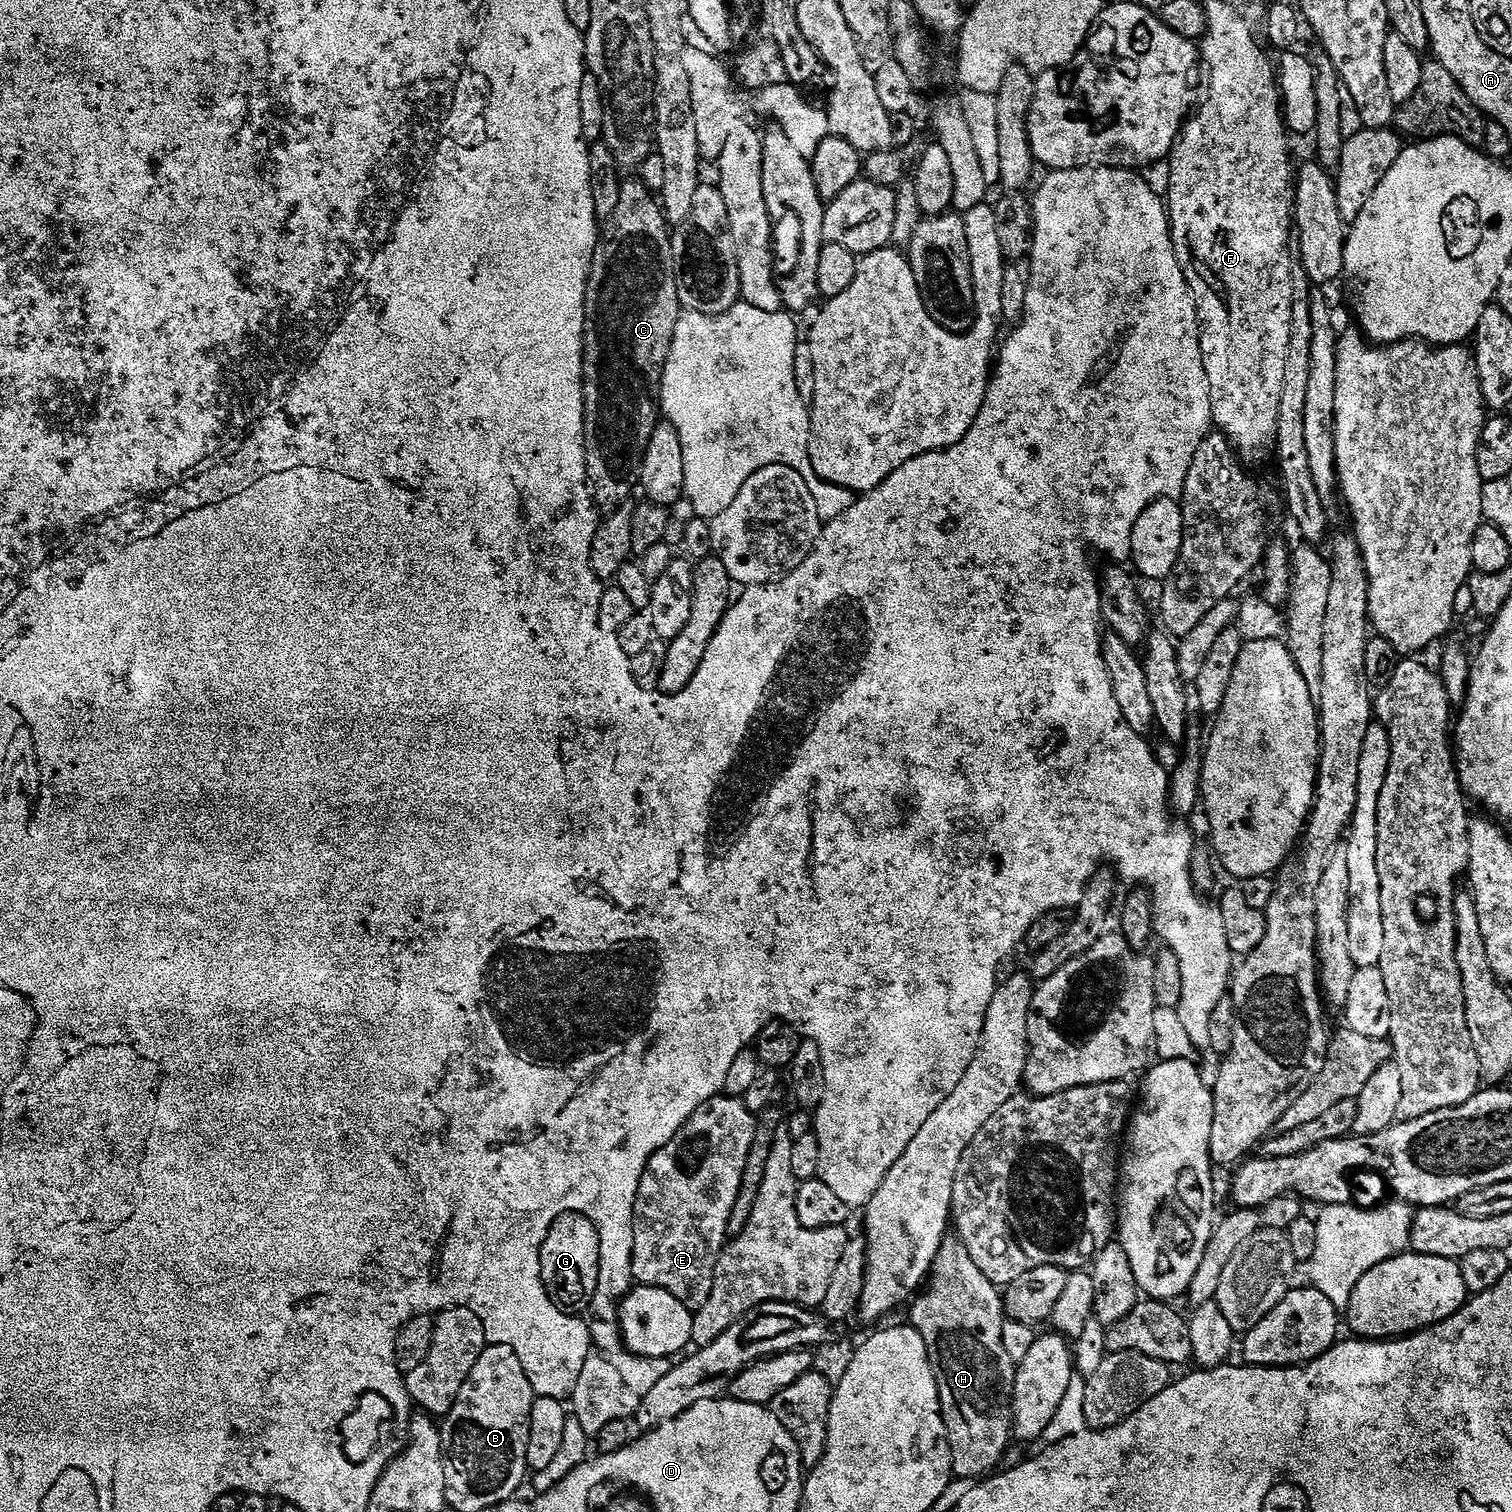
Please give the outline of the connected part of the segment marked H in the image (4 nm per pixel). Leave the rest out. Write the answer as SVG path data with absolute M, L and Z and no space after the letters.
M949 1234L944 1237L938 1250L926 1287L911 1301L910 1307L911 1327L916 1328L918 1334L922 1334L926 1342L928 1361L936 1375L940 1409L952 1447L953 1477L979 1481L1001 1467L1000 1459L1003 1458L1008 1443L1013 1443L1014 1440L1012 1399L1018 1364L1006 1354L1002 1344L1002 1326L1006 1313L1001 1289L992 1284L990 1278L986 1278L986 1274L978 1270L978 1266L974 1266L974 1258L970 1258L970 1250L966 1250L959 1236Z

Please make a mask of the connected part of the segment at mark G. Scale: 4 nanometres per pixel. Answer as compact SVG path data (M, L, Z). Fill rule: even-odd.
M567 1212L552 1221L550 1230L546 1234L546 1242L542 1242L540 1261L542 1262L542 1282L550 1294L550 1298L561 1310L576 1314L587 1309L594 1298L595 1288L602 1284L599 1278L600 1235L590 1218L581 1212Z

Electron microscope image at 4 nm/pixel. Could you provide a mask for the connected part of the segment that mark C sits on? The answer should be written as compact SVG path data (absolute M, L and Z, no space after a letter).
M625 179L620 186L620 193L618 194L618 207L614 210L614 214L610 217L607 217L605 226L603 225L602 231L599 233L598 239L596 241L596 253L592 255L592 272L588 275L588 293L586 294L586 318L584 319L584 448L588 452L588 475L590 477L591 487L594 489L594 499L596 501L596 507L601 513L609 514L621 503L627 501L629 497L632 496L632 484L634 488L634 477L638 472L638 458L643 458L646 454L646 446L650 446L650 438L654 434L658 423L658 417L661 415L660 410L660 383L662 382L662 374L664 373L664 367L666 362L670 358L670 346L674 342L674 330L678 326L678 318L682 314L682 307L680 308L680 288L676 285L676 260L672 257L672 252L674 253L674 240L670 235L668 237L668 231L670 231L669 222L664 215L664 209L658 203L657 197L654 195L652 197L652 192L643 184L640 180L628 180Z

